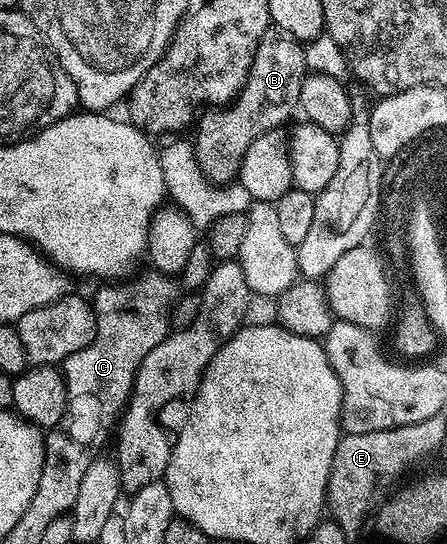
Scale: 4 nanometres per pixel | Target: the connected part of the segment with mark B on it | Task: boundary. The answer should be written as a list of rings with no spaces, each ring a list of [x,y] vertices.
[[[275,27],[268,28],[258,43],[258,51],[254,55],[250,75],[234,100],[223,107],[205,108],[199,114],[194,125],[196,137],[191,138],[191,143],[193,151],[196,152],[198,167],[207,181],[211,181],[213,185],[223,187],[235,182],[239,178],[242,161],[250,147],[250,143],[254,143],[254,139],[258,139],[258,135],[262,135],[266,131],[281,128],[285,124],[283,121],[292,112],[297,112],[300,103],[299,93],[302,91],[302,83],[306,76],[304,53],[305,46],[297,41],[294,35],[290,35],[290,31],[282,31]]]

